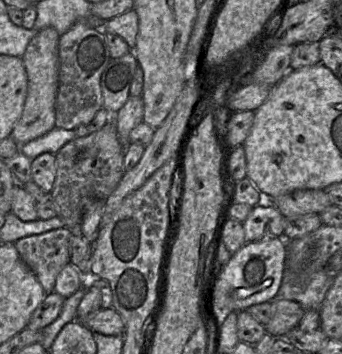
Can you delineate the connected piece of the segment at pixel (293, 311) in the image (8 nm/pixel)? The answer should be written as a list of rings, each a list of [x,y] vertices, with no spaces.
[[[275,299],[273,302],[275,313],[271,320],[265,324],[265,329],[275,338],[284,338],[289,331],[298,327],[306,309],[293,300]]]

